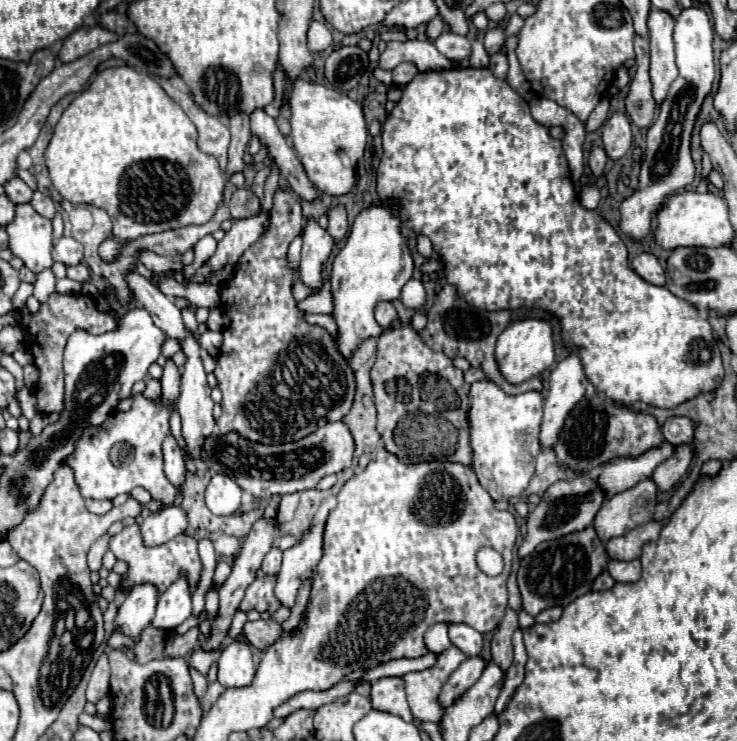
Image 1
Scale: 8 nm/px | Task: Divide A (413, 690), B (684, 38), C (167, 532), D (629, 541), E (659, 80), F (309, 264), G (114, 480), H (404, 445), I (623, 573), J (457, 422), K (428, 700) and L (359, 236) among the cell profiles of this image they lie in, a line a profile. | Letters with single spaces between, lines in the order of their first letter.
A K
B
C
D
E
F
G
H J
I
L

